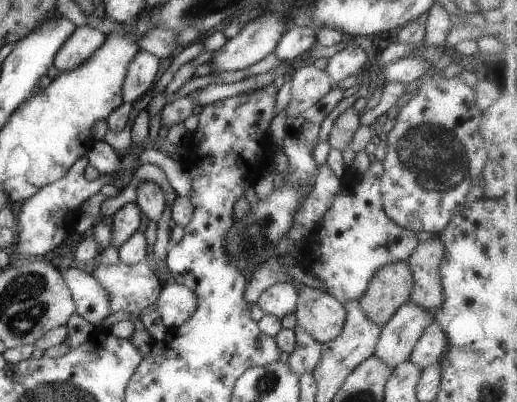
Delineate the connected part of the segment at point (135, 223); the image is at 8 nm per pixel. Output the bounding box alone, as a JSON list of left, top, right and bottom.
[109,202,142,248]

